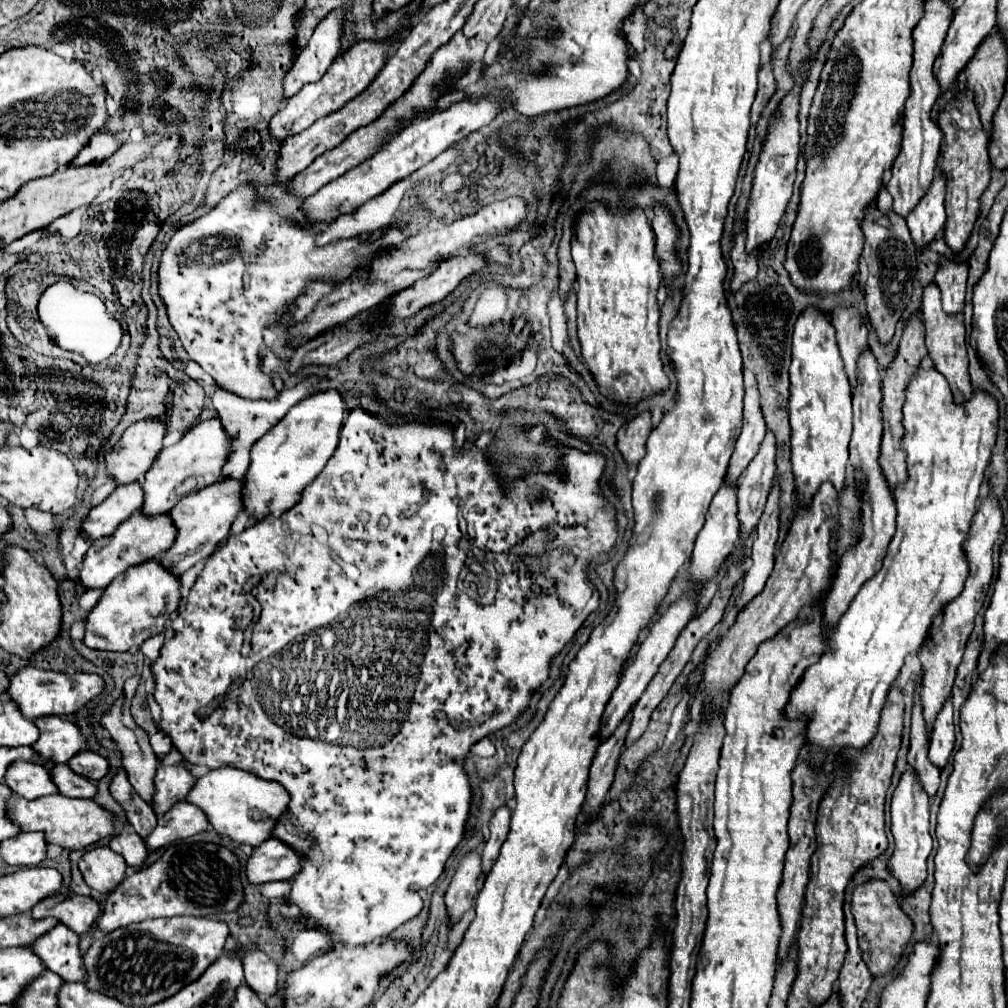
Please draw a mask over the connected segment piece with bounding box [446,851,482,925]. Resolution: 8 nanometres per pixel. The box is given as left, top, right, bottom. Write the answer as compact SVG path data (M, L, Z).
M470 851L462 859L462 863L460 863L450 887L448 887L448 893L446 893L446 907L448 907L452 925L456 925L460 921L460 917L464 915L464 911L472 907L474 897L478 893L476 881L480 875L482 875L480 853Z

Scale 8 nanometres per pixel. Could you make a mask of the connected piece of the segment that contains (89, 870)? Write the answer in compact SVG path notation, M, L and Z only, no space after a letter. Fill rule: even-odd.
M94 847L82 855L78 867L88 887L108 893L124 879L126 861L108 847Z

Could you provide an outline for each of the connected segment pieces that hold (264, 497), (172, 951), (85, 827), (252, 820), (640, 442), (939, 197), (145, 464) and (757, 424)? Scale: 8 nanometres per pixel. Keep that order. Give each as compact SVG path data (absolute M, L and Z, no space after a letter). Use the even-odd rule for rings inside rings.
M338 391L316 393L296 403L278 425L256 441L250 451L252 461L242 491L244 511L248 511L254 521L262 521L268 515L280 517L302 499L304 487L320 475L326 461L332 457L344 417L346 407Z
M170 917L170 919L146 919L140 923L132 923L128 927L120 927L104 937L96 939L90 949L84 953L84 969L86 969L86 987L90 991L98 991L102 995L114 997L124 1005L132 1007L150 1007L160 1003L174 993L178 993L188 983L196 981L222 953L224 943L228 939L228 925L218 919L208 917Z
M60 793L38 797L38 799L24 799L20 795L14 795L6 803L6 813L12 823L20 827L20 831L42 831L44 839L52 845L60 845L64 849L86 849L100 839L106 839L112 835L112 813L98 807L92 799L70 799Z
M222 767L196 779L196 785L186 795L186 801L204 811L208 823L216 833L236 843L254 847L260 845L260 841L270 839L280 813L284 813L284 805L288 805L288 793L284 793L280 785L260 781L258 777L252 777L252 773L244 773L242 769Z
M644 411L642 415L638 415L636 419L632 419L630 423L626 423L618 435L616 435L616 447L622 453L622 457L626 459L626 463L636 465L642 457L644 457L644 445L646 439L650 435L650 413Z
M936 175L924 199L906 217L912 241L920 251L926 249L936 239L936 235L940 235L944 229L944 221L946 221L944 193L946 193L946 181L942 175Z
M138 421L124 431L120 441L106 451L106 471L116 485L130 485L152 467L164 433L162 421Z
M752 383L744 395L744 425L742 425L742 433L736 441L736 451L730 459L728 475L724 479L726 485L738 483L738 477L744 473L748 463L758 453L760 443L764 441L766 425L764 425L764 417L760 413L760 399L758 397L760 395L756 393L756 383Z

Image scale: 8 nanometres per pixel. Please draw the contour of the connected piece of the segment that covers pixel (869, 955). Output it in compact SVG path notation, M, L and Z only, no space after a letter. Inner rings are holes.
M872 879L860 887L854 887L850 905L852 905L856 929L858 929L858 945L862 951L862 959L868 965L870 973L884 975L892 971L912 937L912 921L904 917L904 911L900 909L894 891L888 889L886 881Z

